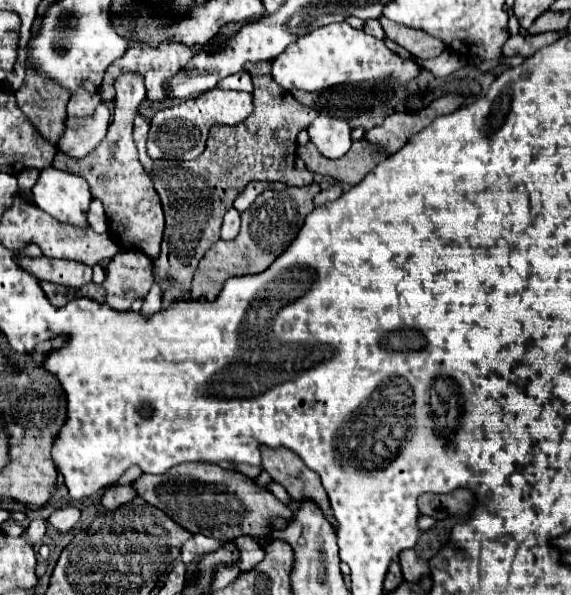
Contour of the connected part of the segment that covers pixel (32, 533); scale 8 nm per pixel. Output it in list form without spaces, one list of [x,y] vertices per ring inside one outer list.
[[[35,519],[31,521],[25,534],[28,536],[28,541],[32,544],[40,542],[46,533],[47,521],[45,519]]]

